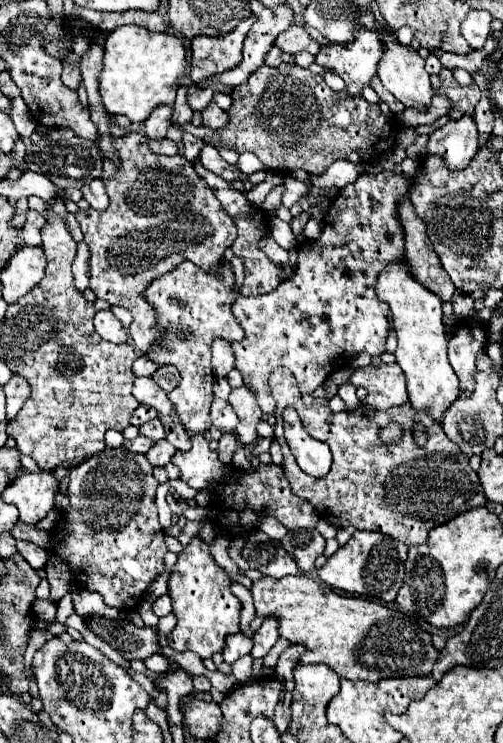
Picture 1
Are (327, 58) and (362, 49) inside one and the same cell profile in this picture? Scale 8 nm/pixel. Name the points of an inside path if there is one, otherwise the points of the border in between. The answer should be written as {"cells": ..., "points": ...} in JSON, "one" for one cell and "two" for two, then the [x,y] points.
{"cells":"one","points":[[345,60]]}

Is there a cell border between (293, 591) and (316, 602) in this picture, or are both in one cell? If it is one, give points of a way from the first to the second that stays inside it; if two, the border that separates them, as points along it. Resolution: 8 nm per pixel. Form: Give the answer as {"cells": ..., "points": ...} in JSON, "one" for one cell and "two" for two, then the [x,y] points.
{"cells":"one","points":[[304,599]]}

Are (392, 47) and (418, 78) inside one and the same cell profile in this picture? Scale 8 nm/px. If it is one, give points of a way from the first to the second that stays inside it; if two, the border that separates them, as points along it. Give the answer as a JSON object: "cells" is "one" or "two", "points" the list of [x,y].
{"cells":"one","points":[[402,66]]}

